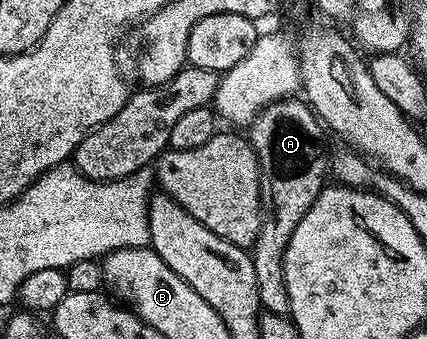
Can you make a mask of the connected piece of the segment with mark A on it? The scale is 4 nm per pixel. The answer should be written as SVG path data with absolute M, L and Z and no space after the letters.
M296 96L283 98L267 106L246 130L246 137L258 160L260 201L266 211L262 218L266 233L256 239L250 253L254 276L258 280L258 300L264 310L275 314L287 315L290 308L284 275L286 244L294 228L298 228L298 220L302 220L302 216L310 212L310 204L318 200L326 185L324 134L326 135L325 127L311 106Z

